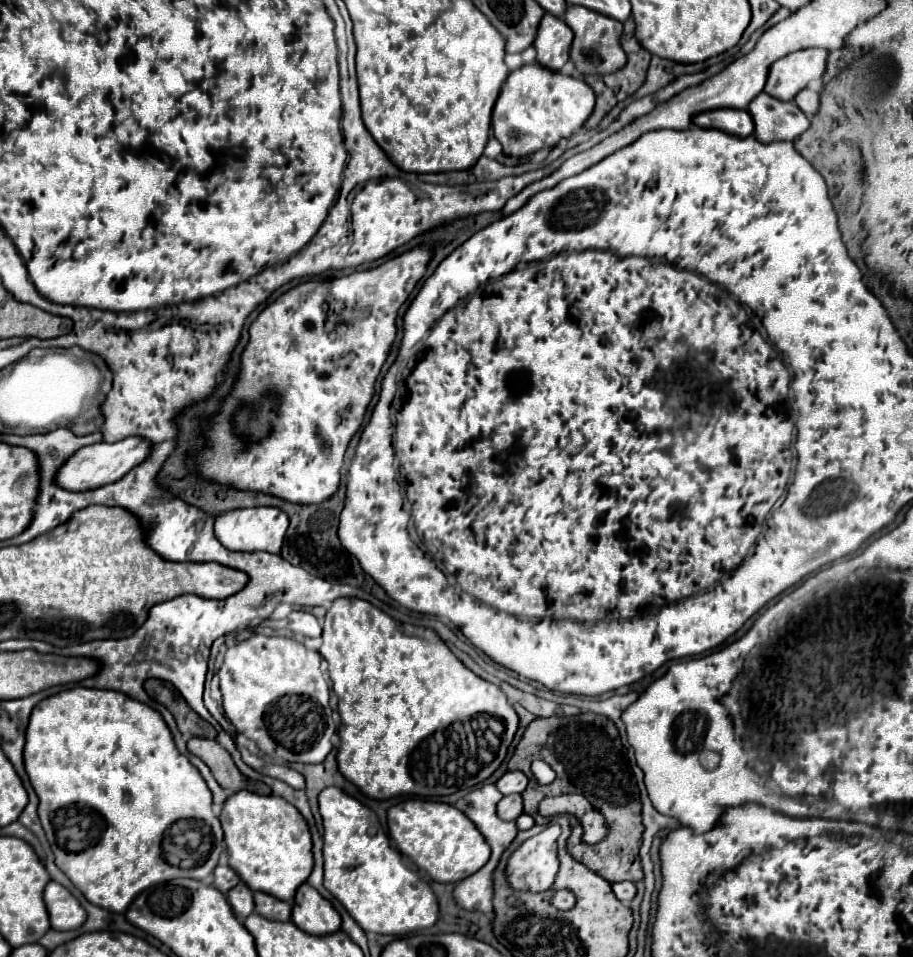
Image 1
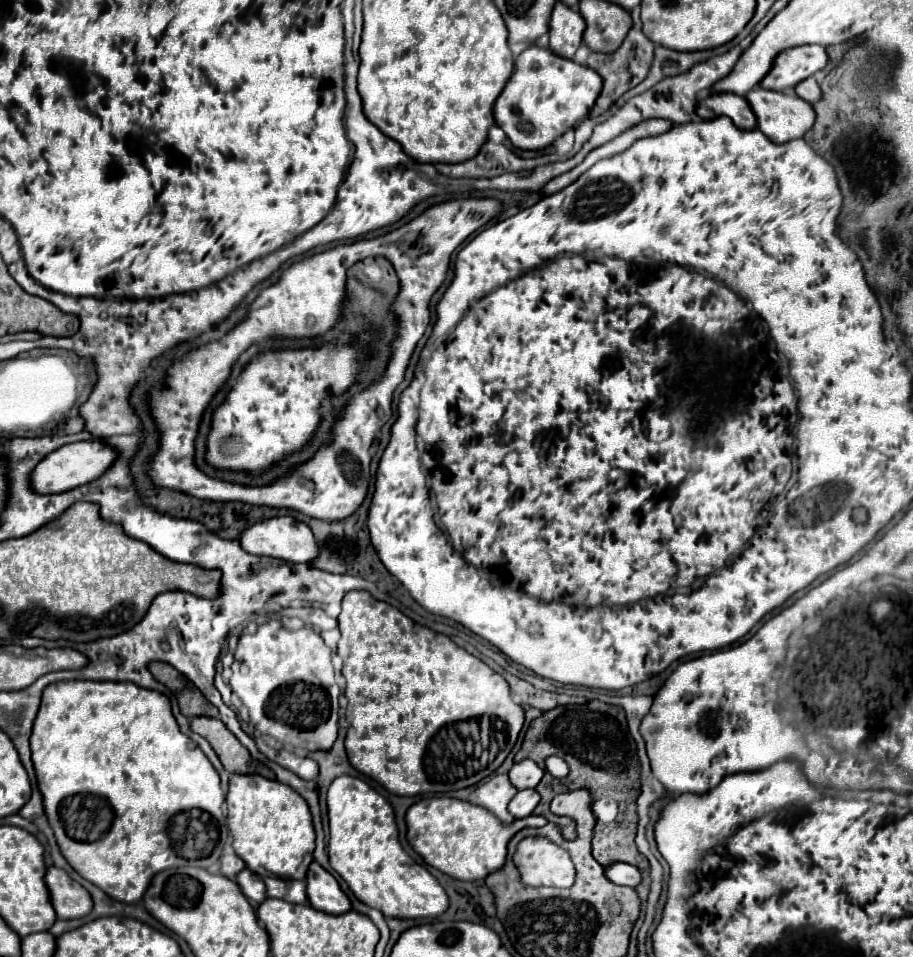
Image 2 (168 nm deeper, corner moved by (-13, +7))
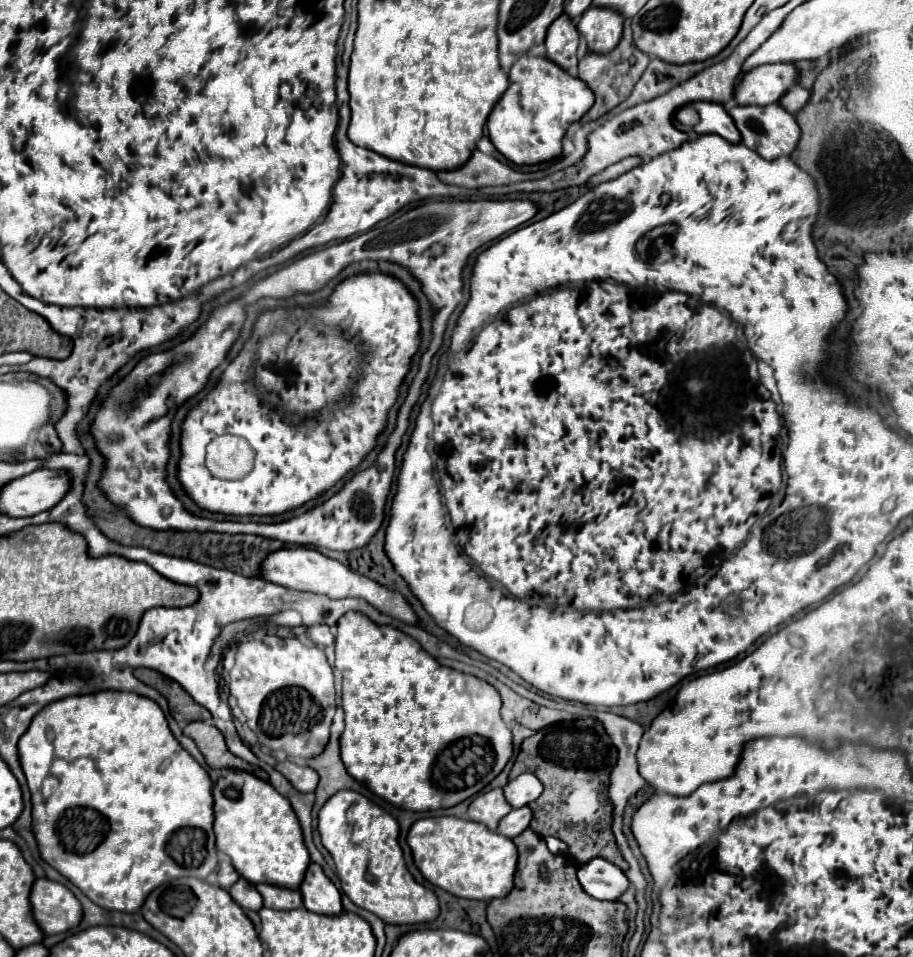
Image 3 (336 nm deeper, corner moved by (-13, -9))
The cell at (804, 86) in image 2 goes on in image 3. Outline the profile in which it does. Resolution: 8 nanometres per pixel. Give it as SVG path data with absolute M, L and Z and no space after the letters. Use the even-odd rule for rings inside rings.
M794 86L780 98L780 104L790 114L798 114L808 104L808 100L810 100L810 90L806 90L802 86Z

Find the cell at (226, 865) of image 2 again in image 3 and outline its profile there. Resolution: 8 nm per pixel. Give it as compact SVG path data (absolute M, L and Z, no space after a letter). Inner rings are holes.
M220 862L218 864L218 886L228 890L236 880L240 878L240 874L234 870L234 866L230 862Z

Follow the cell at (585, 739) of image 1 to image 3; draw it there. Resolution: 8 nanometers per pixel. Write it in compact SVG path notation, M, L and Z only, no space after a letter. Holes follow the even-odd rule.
M580 718L546 726L534 736L526 738L512 766L510 776L532 772L544 784L542 796L528 804L534 812L530 828L534 828L538 836L554 836L568 844L568 856L578 864L586 864L594 856L602 856L616 864L620 870L628 868L616 846L614 834L598 836L594 832L594 822L598 818L612 820L608 784L616 760L618 752L614 744L610 744L610 736L606 736L602 724L596 718Z

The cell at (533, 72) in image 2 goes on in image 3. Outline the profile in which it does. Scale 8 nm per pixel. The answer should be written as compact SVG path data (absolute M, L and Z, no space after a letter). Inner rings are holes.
M522 54L510 70L508 90L498 100L498 104L494 106L494 110L488 118L488 134L490 134L492 144L498 148L498 152L502 156L506 156L510 162L514 162L514 164L540 164L540 162L560 156L562 138L564 138L568 126L578 122L592 106L594 106L594 92L590 92L590 88L586 88L586 84L582 84L582 80L570 76L566 70L562 70L560 66L556 66L548 58Z

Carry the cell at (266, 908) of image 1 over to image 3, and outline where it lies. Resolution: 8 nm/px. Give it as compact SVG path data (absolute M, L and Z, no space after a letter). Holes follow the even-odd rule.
M258 884L258 892L264 898L264 906L272 910L294 910L302 906L302 896L298 890L286 890L272 884Z

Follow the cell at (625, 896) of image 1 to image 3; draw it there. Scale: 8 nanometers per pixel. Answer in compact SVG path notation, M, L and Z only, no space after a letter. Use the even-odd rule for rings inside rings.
M594 858L578 868L582 888L598 900L618 900L630 886L626 874L604 858Z

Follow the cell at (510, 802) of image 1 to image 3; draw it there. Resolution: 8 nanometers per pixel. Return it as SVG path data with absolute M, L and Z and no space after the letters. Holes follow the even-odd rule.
M528 806L524 808L518 808L518 810L512 810L508 816L502 818L500 826L498 826L498 832L502 836L508 836L508 838L516 838L518 834L522 834L528 824L532 820L532 810Z

